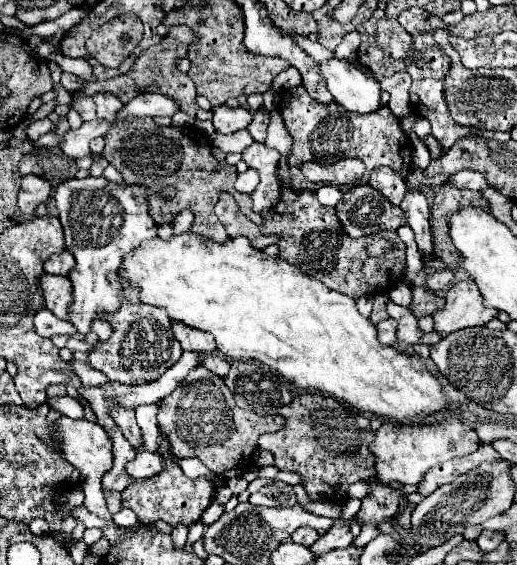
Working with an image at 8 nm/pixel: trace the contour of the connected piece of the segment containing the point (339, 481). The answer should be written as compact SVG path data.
M304 393L294 397L278 411L286 423L280 431L260 435L258 447L274 453L274 467L278 471L298 473L302 487L312 501L342 499L348 485L376 477L374 455L370 443L376 433L370 429L370 419L356 409L342 405L326 395Z

